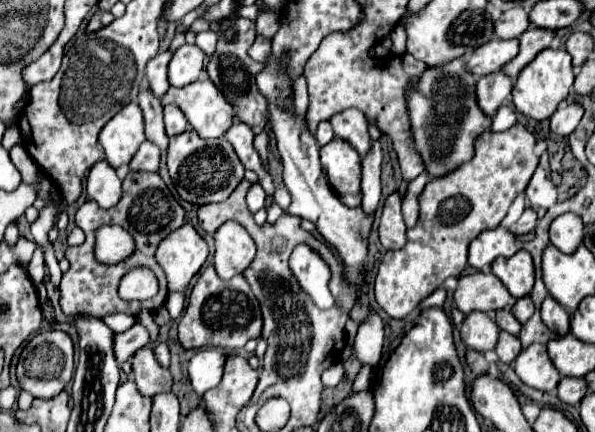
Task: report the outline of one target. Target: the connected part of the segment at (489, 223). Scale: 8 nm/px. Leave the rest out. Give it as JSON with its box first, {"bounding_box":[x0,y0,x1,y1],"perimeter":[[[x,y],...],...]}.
{"bounding_box":[375,124,539,320],"perimeter":[[[515,124],[513,128],[505,132],[485,132],[477,144],[475,144],[475,156],[465,166],[459,166],[455,172],[431,180],[423,194],[419,196],[419,220],[413,230],[407,234],[407,244],[401,250],[387,252],[383,256],[383,262],[377,272],[375,280],[375,298],[377,304],[397,320],[407,318],[411,312],[415,312],[423,298],[427,298],[431,292],[435,292],[449,276],[461,274],[467,266],[467,246],[471,240],[475,240],[483,230],[491,230],[499,226],[499,222],[505,218],[509,206],[517,198],[519,192],[523,192],[539,164],[539,158],[533,154],[535,136],[525,130],[521,124]]]}

